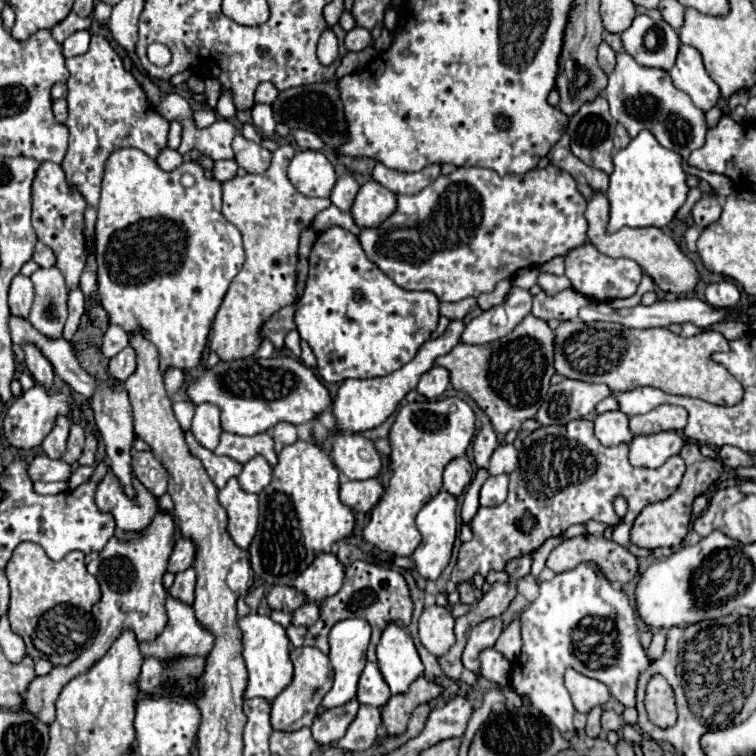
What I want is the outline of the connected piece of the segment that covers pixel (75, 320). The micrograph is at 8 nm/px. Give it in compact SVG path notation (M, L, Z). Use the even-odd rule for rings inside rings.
M75 288L75 290L69 290L69 300L67 300L67 308L69 308L69 318L65 322L65 330L63 330L63 338L65 340L71 340L77 326L79 326L79 320L81 320L81 314L85 312L85 296L81 292L81 288Z

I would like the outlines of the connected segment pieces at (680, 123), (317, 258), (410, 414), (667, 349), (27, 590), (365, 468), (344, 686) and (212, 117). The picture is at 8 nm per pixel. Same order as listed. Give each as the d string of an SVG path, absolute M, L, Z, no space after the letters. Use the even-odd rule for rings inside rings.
M627 52L617 54L617 66L609 74L605 98L609 102L611 116L625 126L631 138L635 138L641 130L649 130L663 148L677 152L681 160L687 160L689 154L705 142L707 124L703 110L699 110L685 92L673 86L665 70L643 68Z
M333 226L317 236L309 256L307 286L297 302L295 324L315 352L317 370L325 382L377 378L399 370L429 340L437 320L437 296L397 288L361 252L355 234Z
M443 398L443 400L425 400L425 402L413 402L413 404L405 404L399 414L397 420L389 432L389 440L391 440L391 482L389 488L385 492L385 496L381 498L381 502L371 510L371 520L363 530L363 538L367 542L371 542L373 546L377 546L379 550L393 554L393 556L411 556L413 550L419 546L421 542L421 534L415 526L415 516L417 512L433 498L437 496L437 492L441 490L441 476L443 476L443 468L453 460L465 454L467 446L471 444L475 436L475 414L471 410L469 404L465 404L461 398Z
M561 322L555 330L555 372L581 382L603 382L611 392L627 392L641 386L659 388L667 394L701 398L711 404L733 406L741 400L741 384L725 366L709 360L713 352L727 352L729 344L719 332L703 332L691 338L677 336L667 328L633 330L609 322Z
M23 542L15 548L5 574L11 584L9 622L19 634L33 660L45 658L55 666L69 666L87 648L97 632L91 608L101 598L97 580L85 570L83 552L69 552L63 560L53 562L41 546Z
M361 434L335 436L331 460L337 470L349 480L375 478L381 472L381 456L375 450L375 442Z
M349 618L349 620L341 620L337 622L333 628L331 628L331 634L329 634L329 646L331 646L331 652L329 652L329 660L331 660L331 666L335 670L335 682L333 682L333 688L325 694L321 706L325 710L329 708L337 708L337 706L343 706L345 702L353 700L355 694L357 694L357 682L359 682L359 676L367 664L367 646L369 646L369 640L371 640L371 628L369 628L369 622L367 620L361 620L361 618Z
M205 108L205 110L199 110L199 112L195 112L195 122L197 122L197 126L199 126L199 128L207 128L207 126L211 126L215 120L217 120L217 114L215 114L215 110L209 110L209 108Z

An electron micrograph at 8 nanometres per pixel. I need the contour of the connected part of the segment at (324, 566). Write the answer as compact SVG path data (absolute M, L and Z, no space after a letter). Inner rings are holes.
M319 554L313 564L301 572L293 586L305 594L307 602L321 602L339 592L345 580L345 572L337 556L333 554Z

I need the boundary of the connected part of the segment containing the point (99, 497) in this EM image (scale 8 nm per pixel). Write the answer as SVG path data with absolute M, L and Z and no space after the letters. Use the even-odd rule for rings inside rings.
M109 472L95 494L97 506L101 510L111 512L115 516L117 526L125 532L143 530L157 512L157 498L153 498L151 492L137 478L133 480L133 486L137 490L137 496L129 498L121 490L119 480L113 476L113 472Z

